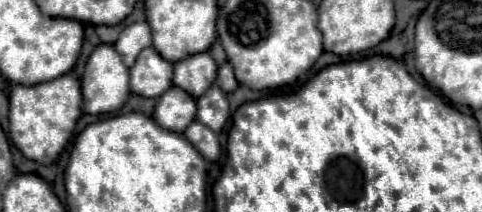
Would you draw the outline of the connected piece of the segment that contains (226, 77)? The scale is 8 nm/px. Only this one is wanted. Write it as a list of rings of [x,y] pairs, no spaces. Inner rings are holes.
[[[223,63],[221,67],[219,67],[219,73],[217,73],[217,81],[215,81],[225,93],[231,93],[231,91],[235,91],[237,89],[237,79],[235,79],[235,75],[233,75],[233,67],[229,65],[229,63]]]

